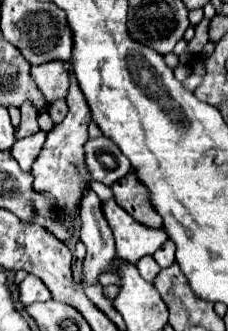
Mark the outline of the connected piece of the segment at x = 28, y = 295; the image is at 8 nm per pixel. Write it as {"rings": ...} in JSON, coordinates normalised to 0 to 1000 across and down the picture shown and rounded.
{"rings":[[[118,834],[92,858],[83,858],[83,906],[118,924],[136,912],[189,912],[189,906],[224,906],[215,876],[189,864],[189,852],[154,834]]]}

